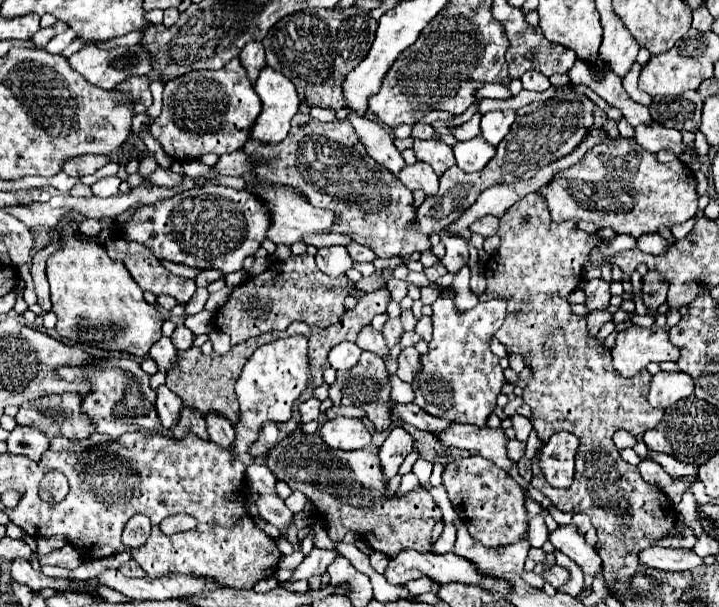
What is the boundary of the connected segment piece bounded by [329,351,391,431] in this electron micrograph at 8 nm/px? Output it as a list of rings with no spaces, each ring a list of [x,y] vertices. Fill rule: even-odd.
[[[363,351],[359,363],[353,369],[337,373],[337,381],[329,387],[329,397],[331,397],[333,405],[337,405],[337,407],[353,405],[353,407],[363,409],[367,419],[373,421],[377,431],[387,431],[391,427],[389,391],[391,391],[391,385],[387,379],[387,369],[385,369],[383,359],[371,351]]]

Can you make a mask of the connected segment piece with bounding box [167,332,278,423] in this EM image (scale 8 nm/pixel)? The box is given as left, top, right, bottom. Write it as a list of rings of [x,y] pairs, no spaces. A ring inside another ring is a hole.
[[[278,332],[265,333],[257,337],[247,339],[239,345],[235,345],[227,355],[203,355],[199,347],[189,347],[187,351],[177,353],[175,365],[167,373],[167,387],[181,397],[183,404],[188,407],[197,407],[203,415],[209,411],[217,411],[225,415],[231,423],[235,423],[235,391],[233,385],[239,377],[239,371],[247,363],[255,349],[278,339]]]

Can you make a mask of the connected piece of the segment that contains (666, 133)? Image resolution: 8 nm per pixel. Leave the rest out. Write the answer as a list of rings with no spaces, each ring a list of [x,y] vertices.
[[[651,121],[651,123],[645,123],[643,127],[635,127],[635,141],[651,151],[651,153],[657,153],[665,147],[673,149],[677,153],[677,157],[681,155],[683,151],[683,141],[681,141],[681,133],[677,129],[669,129],[669,127],[659,127],[659,123]]]

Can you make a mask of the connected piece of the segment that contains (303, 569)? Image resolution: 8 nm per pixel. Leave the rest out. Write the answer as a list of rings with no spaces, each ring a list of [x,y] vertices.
[[[313,549],[303,563],[293,569],[293,575],[289,581],[299,581],[299,579],[311,579],[313,575],[323,575],[327,565],[335,559],[337,551],[323,551],[323,549]]]

